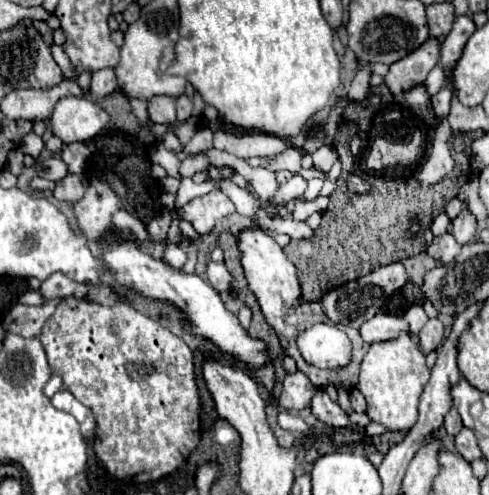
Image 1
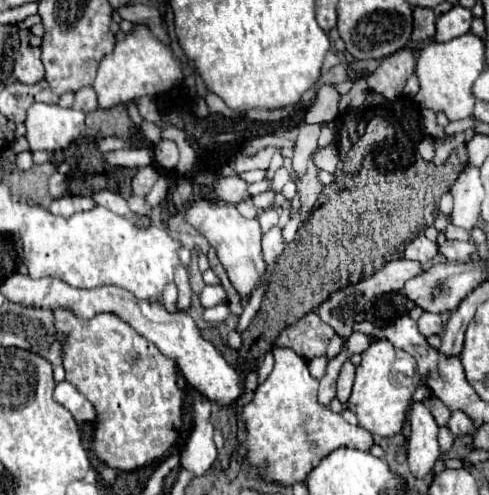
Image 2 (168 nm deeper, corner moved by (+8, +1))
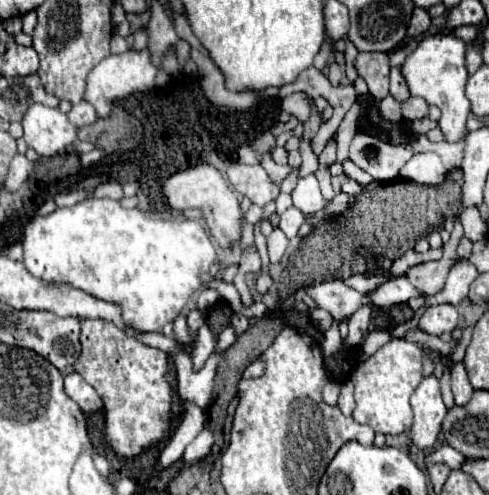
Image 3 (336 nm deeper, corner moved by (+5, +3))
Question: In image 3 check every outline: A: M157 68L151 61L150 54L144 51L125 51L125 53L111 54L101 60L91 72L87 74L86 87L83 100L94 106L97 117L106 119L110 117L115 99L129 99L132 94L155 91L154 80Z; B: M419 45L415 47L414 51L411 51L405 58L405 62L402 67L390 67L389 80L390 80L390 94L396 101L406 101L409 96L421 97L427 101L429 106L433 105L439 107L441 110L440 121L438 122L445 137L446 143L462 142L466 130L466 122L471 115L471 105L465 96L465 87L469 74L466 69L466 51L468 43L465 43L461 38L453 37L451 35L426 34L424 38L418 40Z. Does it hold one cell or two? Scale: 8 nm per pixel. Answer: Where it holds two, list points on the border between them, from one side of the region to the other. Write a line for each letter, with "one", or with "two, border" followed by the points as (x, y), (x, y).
A: one
B: two, border (400, 68), (400, 73), (406, 82), (410, 95)

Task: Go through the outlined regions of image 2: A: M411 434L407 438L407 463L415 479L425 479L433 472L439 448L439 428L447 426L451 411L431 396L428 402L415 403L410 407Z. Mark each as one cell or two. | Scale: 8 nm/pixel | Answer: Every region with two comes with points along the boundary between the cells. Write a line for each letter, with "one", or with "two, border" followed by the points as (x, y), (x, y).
A: two, border (427, 402), (427, 408), (439, 427)

